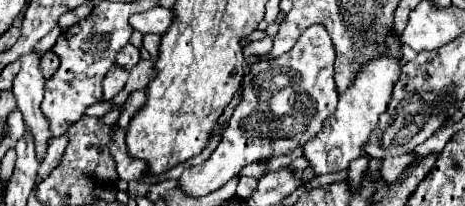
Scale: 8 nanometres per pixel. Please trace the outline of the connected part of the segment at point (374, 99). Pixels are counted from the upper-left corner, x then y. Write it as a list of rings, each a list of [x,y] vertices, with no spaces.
[[[387,37],[387,55],[375,61],[369,61],[363,71],[359,71],[359,77],[353,81],[351,89],[339,95],[339,105],[335,111],[335,117],[331,121],[323,123],[323,129],[319,135],[307,145],[303,145],[303,157],[307,159],[309,167],[315,171],[315,175],[325,175],[325,173],[335,173],[335,171],[345,171],[349,169],[351,161],[359,159],[363,153],[363,145],[369,141],[371,131],[377,127],[379,115],[385,113],[389,99],[391,99],[391,89],[393,83],[399,79],[401,67],[397,65],[401,57],[399,45],[393,41],[393,37]]]

